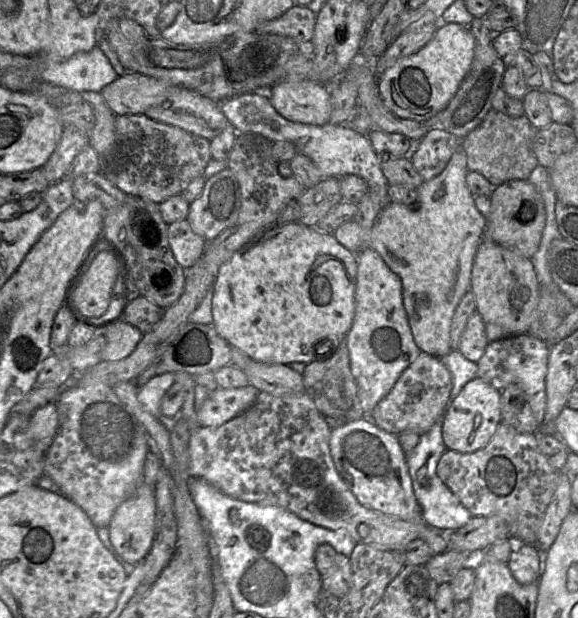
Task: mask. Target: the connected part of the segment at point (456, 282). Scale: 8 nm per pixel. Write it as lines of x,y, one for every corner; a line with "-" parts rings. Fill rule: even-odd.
459,144
445,169
433,179
424,181
416,189
418,194
416,204
406,206
390,201
371,228
363,229
351,220
340,225
333,233
337,242
354,254
366,248
374,249
388,267
401,278
403,304
413,338
422,353
437,358
453,350
451,344
453,316
462,297
470,289
474,258
487,225
487,218
477,209
475,196
466,184
468,171
467,156

